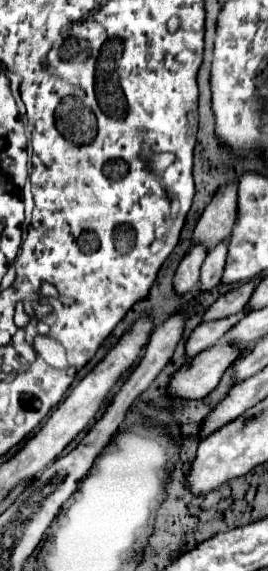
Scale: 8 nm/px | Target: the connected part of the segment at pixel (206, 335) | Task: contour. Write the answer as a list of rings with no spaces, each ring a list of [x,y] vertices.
[[[241,310],[239,314],[231,316],[231,318],[225,318],[225,320],[219,320],[219,322],[205,322],[205,324],[199,324],[191,336],[187,338],[185,342],[185,356],[187,358],[193,358],[197,356],[199,352],[207,350],[209,346],[215,346],[217,340],[223,338],[223,334],[237,322],[237,318],[243,318],[247,314],[247,310]]]

